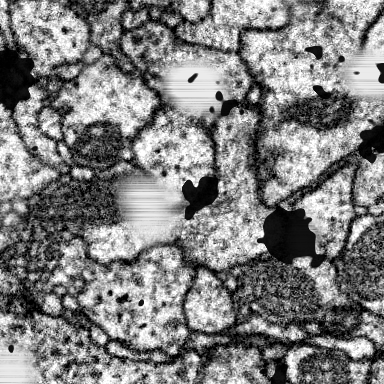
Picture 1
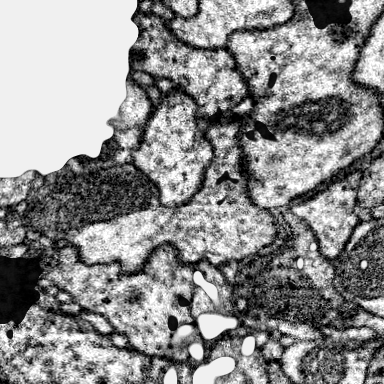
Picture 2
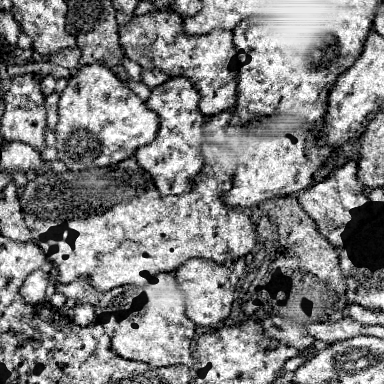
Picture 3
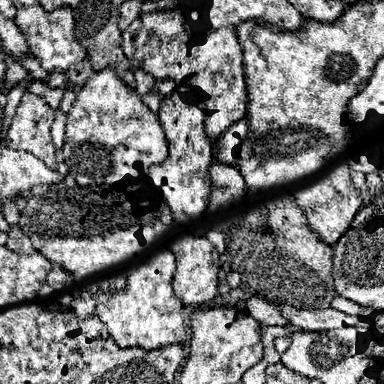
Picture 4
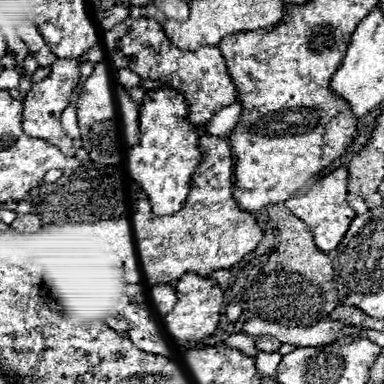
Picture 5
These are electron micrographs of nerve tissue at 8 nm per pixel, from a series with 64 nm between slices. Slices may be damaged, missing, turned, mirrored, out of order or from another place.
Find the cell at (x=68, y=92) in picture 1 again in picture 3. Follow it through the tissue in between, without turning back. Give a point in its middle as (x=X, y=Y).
(x=100, y=121)

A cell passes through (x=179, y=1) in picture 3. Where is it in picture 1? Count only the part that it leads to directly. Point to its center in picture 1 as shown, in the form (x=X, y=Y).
(x=193, y=8)

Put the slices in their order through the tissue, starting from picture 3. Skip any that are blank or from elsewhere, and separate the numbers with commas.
3, 4, 5, 2, 1

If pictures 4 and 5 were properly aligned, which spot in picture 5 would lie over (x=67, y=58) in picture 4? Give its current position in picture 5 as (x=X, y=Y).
(x=75, y=43)

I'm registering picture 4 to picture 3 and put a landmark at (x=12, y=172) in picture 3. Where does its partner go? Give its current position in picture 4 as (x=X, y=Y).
(x=13, y=182)

